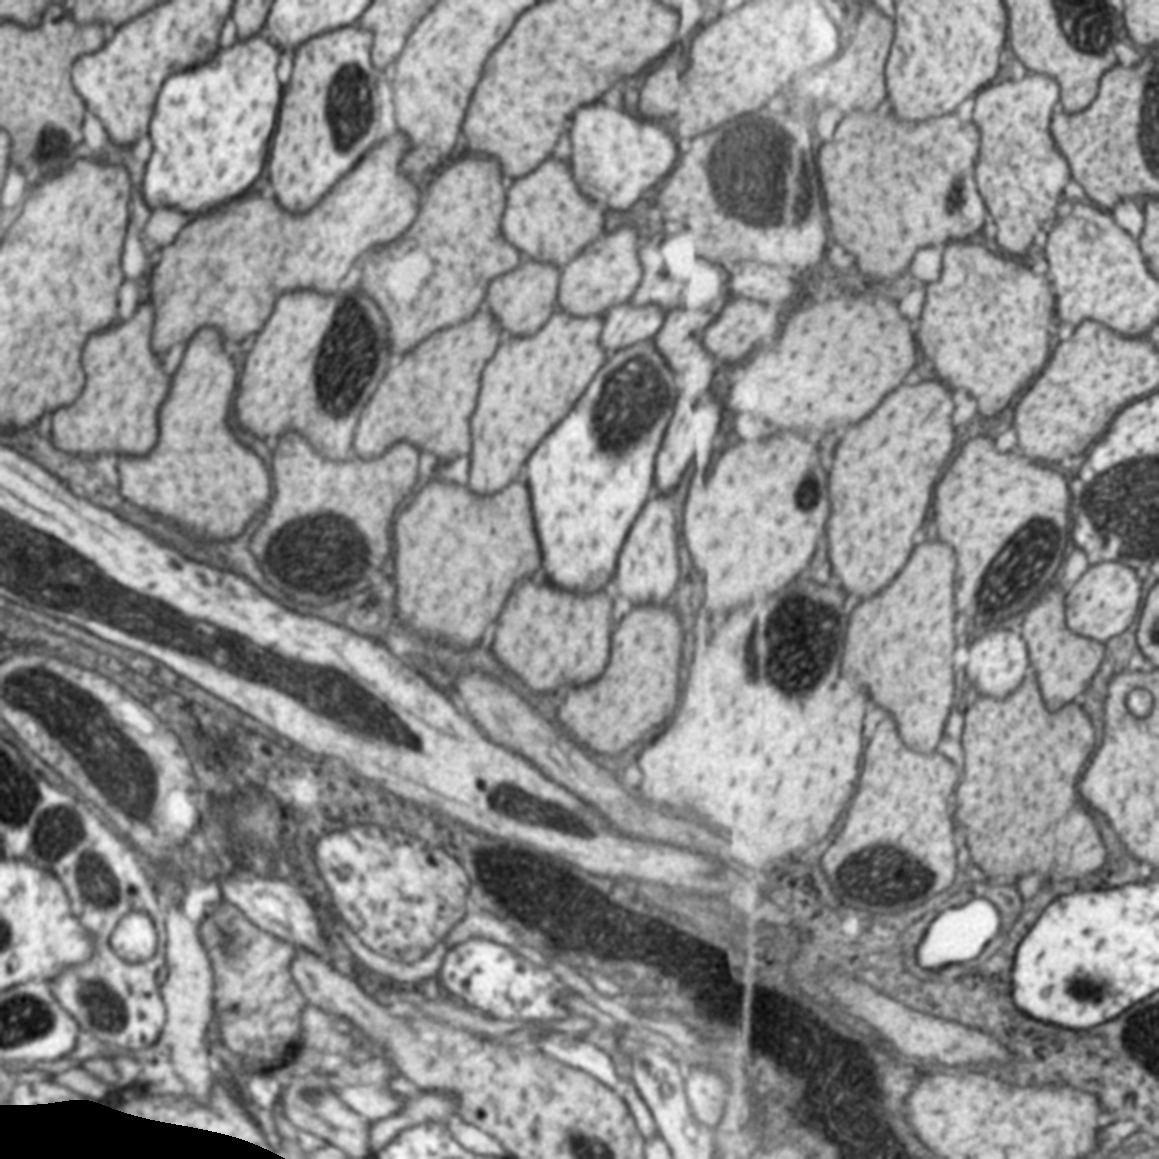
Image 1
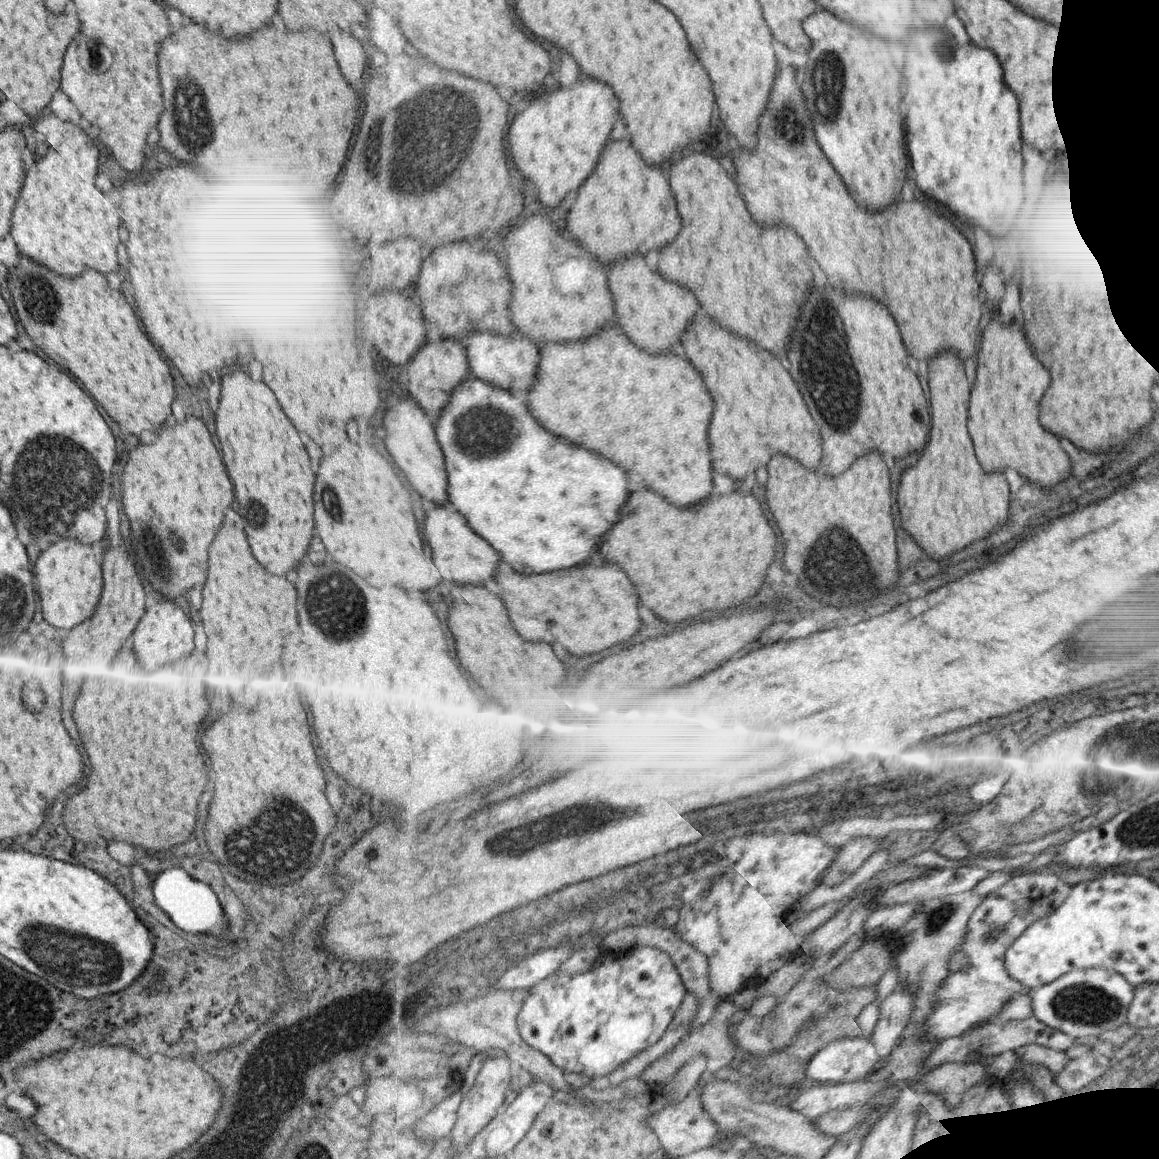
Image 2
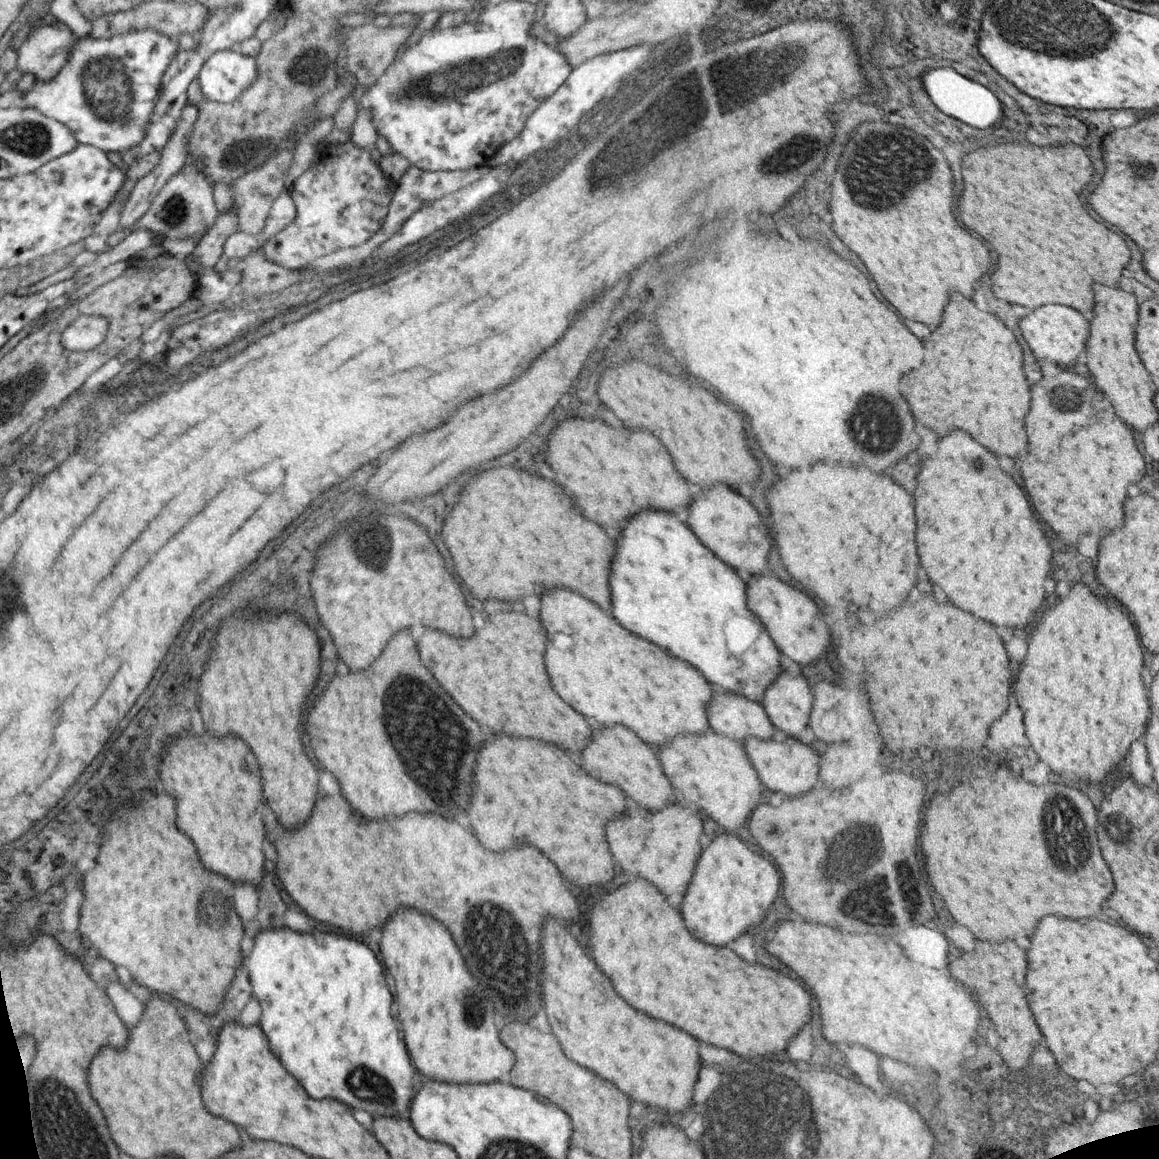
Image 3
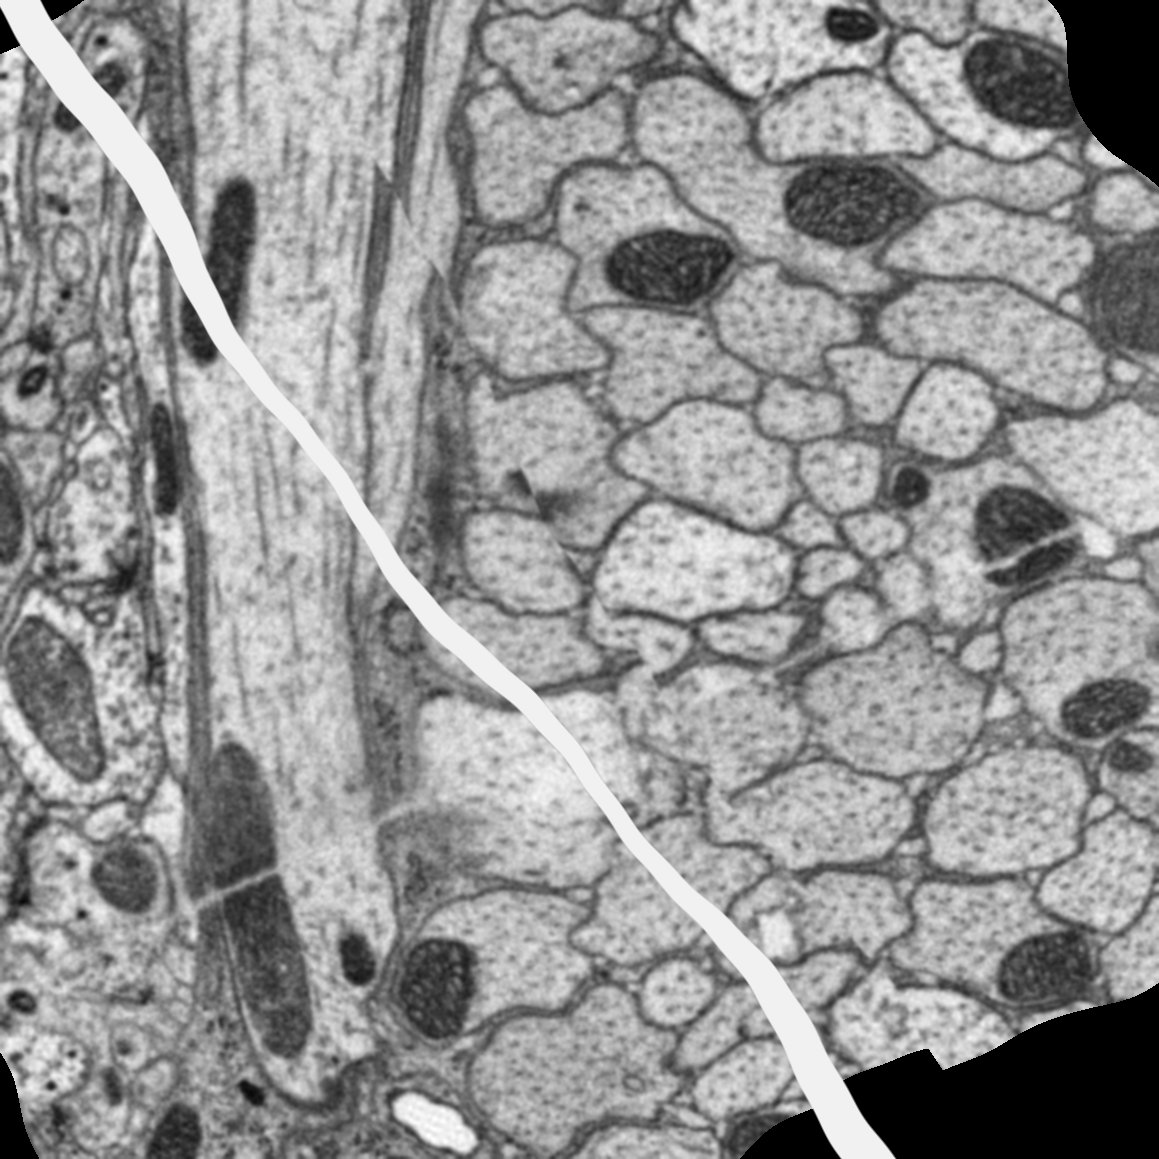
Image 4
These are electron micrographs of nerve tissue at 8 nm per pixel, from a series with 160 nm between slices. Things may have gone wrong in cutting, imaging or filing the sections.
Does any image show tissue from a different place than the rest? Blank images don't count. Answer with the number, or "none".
none

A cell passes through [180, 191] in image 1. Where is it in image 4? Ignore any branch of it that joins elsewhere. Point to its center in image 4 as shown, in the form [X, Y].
[767, 26]

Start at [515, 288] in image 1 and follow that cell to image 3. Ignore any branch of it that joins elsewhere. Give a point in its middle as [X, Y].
[614, 755]

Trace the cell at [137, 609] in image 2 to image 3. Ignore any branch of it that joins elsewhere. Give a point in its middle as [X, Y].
[1117, 368]

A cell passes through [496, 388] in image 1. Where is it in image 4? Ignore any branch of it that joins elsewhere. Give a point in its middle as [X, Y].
[699, 451]

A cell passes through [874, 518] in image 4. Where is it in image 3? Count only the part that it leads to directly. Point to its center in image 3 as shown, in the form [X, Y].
[784, 765]

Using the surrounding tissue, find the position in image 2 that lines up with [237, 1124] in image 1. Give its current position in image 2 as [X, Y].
[878, 1129]

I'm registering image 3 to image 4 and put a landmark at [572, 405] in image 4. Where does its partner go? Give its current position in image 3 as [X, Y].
[500, 603]

